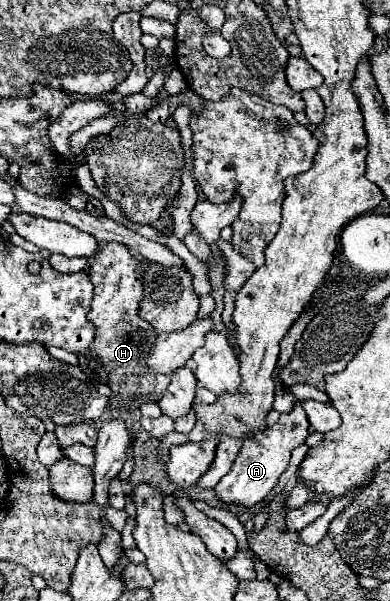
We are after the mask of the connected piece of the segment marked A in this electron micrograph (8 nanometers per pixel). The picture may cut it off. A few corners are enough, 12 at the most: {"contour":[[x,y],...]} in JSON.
{"contour":[[301,401],[243,441],[215,485],[223,503],[253,507],[305,443]]}

